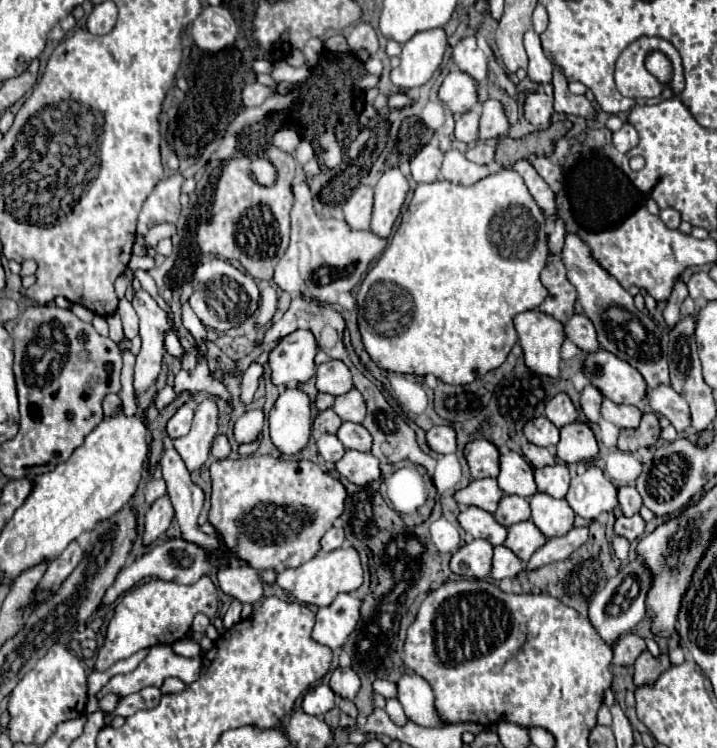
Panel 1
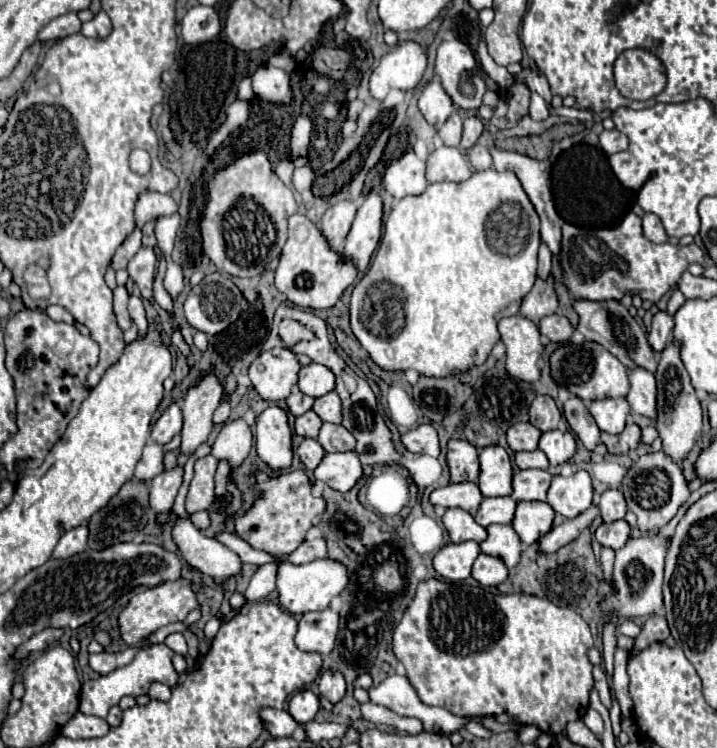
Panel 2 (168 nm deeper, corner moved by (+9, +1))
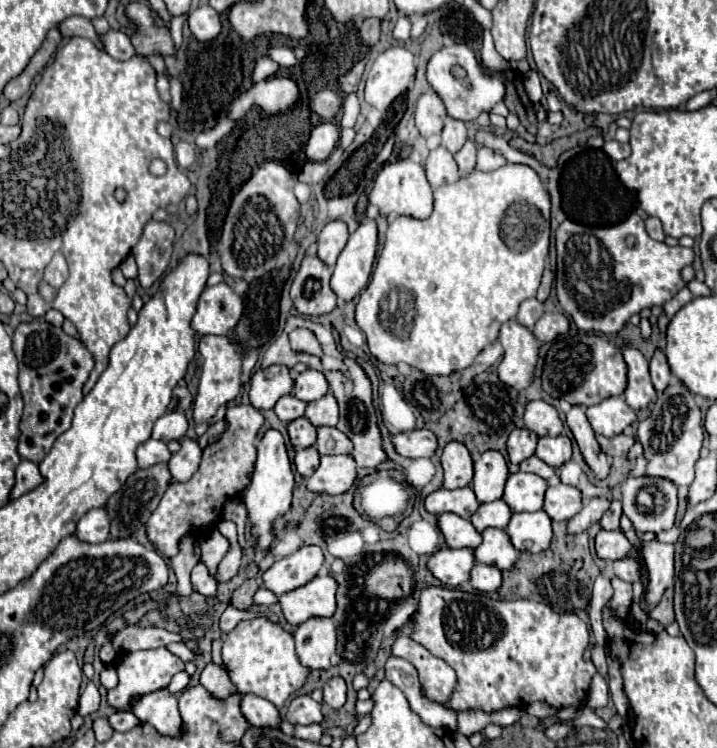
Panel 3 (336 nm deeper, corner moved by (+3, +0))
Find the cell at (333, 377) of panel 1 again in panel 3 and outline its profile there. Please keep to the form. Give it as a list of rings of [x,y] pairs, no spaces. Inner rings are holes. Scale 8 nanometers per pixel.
[[[308,369],[294,379],[292,395],[304,403],[320,399],[324,393],[328,393],[328,383],[324,381],[324,375],[320,371]]]

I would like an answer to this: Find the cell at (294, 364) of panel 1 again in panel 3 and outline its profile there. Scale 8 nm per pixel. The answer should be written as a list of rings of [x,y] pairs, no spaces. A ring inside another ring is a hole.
[[[272,365],[268,369],[260,369],[250,379],[250,403],[258,409],[272,409],[276,401],[292,391],[292,377],[288,367]]]

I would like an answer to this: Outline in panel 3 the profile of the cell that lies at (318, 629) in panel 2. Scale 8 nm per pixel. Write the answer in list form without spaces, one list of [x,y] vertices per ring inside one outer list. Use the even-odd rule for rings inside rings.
[[[308,619],[294,633],[296,655],[308,669],[330,669],[336,651],[336,627],[332,619]]]

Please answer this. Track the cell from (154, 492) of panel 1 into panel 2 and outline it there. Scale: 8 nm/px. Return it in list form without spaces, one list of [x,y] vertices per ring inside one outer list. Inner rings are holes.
[[[148,444],[142,452],[142,458],[140,462],[136,464],[136,472],[134,476],[142,482],[150,482],[154,476],[162,474],[164,468],[162,468],[162,446],[160,444]]]

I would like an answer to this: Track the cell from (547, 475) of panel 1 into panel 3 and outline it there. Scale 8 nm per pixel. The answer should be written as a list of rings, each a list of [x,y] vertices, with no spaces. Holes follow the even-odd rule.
[[[518,471],[508,477],[502,499],[506,501],[512,513],[538,511],[542,509],[544,503],[544,491],[546,491],[546,481],[542,477]]]

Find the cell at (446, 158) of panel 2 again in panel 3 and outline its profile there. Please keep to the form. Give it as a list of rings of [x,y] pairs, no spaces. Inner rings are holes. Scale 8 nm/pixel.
[[[444,147],[430,151],[424,169],[426,169],[426,177],[428,177],[428,181],[434,189],[440,187],[440,185],[458,181],[456,161],[454,161],[452,153],[448,153],[448,149],[444,149]]]

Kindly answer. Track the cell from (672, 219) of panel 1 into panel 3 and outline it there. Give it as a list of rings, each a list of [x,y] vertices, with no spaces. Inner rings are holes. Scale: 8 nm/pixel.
[[[648,217],[646,219],[646,231],[648,231],[648,235],[652,237],[652,239],[656,239],[656,241],[664,241],[664,231],[662,231],[662,225],[660,225],[660,219],[656,219],[656,217]]]

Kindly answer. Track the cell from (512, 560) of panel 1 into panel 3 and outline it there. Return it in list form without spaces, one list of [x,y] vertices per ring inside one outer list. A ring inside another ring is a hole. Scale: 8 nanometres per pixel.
[[[476,563],[470,573],[470,583],[476,591],[496,591],[502,585],[502,573],[492,565]]]

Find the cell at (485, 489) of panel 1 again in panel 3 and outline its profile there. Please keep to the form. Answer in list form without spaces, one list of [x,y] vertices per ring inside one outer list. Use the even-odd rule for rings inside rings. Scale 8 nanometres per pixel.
[[[462,487],[462,489],[454,489],[454,491],[438,489],[438,491],[430,493],[424,499],[424,507],[432,515],[456,513],[464,519],[470,519],[472,513],[476,513],[476,509],[480,507],[480,503],[476,501],[476,495],[472,493],[470,487]]]

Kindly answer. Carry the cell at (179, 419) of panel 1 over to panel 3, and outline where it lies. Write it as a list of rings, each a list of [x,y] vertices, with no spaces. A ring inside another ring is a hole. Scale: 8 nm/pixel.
[[[170,411],[166,415],[162,415],[152,429],[152,439],[160,439],[160,441],[172,441],[172,439],[184,439],[186,437],[186,429],[188,429],[188,421],[184,417],[184,413],[178,411]]]

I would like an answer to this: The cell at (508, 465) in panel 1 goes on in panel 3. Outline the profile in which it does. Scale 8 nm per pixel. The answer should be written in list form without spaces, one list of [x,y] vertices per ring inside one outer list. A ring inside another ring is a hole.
[[[486,451],[474,463],[472,491],[480,503],[496,501],[504,495],[506,479],[508,479],[506,459],[498,451]]]

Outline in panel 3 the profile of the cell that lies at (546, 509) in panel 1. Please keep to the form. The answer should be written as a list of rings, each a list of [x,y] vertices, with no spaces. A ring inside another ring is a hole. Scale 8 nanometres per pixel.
[[[544,511],[536,513],[514,513],[506,533],[510,537],[510,543],[518,551],[528,551],[528,553],[540,553],[548,549],[550,539],[552,539],[552,527],[550,527],[550,517]]]

